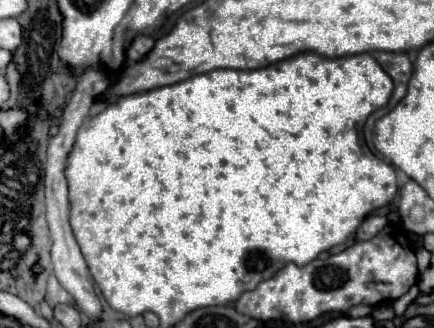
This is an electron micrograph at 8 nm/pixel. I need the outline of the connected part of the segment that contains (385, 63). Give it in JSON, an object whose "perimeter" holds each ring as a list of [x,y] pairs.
{"perimeter":[[[372,52],[372,56],[378,60],[378,64],[394,80],[392,100],[394,102],[402,100],[404,94],[406,94],[406,86],[408,86],[410,74],[412,74],[412,64],[410,64],[408,54],[404,54],[404,52]]]}

